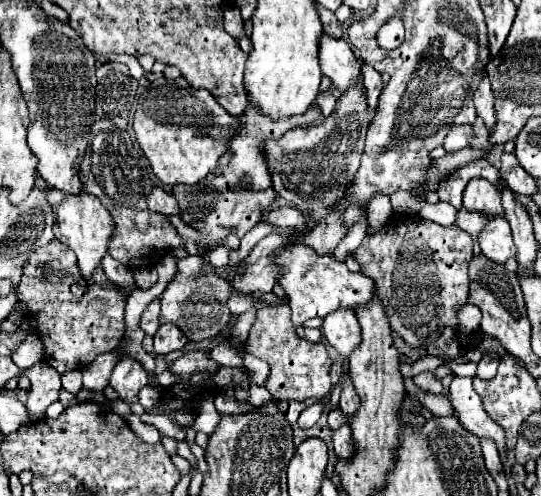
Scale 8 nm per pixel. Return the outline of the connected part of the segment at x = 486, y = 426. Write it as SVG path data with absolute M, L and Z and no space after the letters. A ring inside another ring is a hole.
M455 377L449 387L449 397L451 405L459 417L459 421L465 425L467 431L479 437L493 439L497 443L501 461L507 463L507 447L505 447L505 433L491 417L487 417L479 393L473 389L473 379L471 377Z

